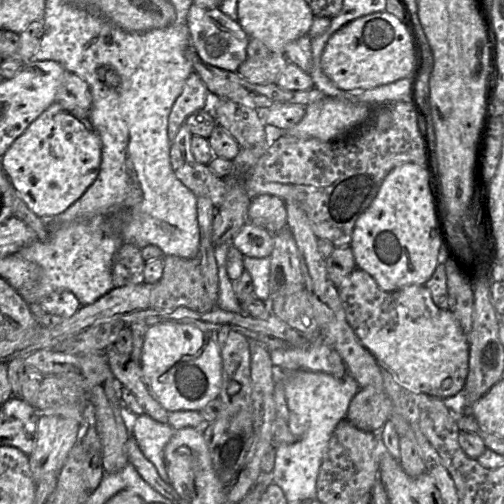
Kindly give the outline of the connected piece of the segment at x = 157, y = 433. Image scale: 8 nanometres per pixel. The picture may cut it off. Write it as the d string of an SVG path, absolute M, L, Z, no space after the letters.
M146 414L135 416L130 436L138 443L143 455L154 465L161 479L168 483L164 463L164 448L174 429L169 423L161 423Z

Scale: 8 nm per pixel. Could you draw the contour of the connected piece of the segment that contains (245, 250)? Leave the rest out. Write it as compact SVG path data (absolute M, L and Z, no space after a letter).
M250 222L239 229L231 244L243 255L254 258L270 257L274 248L273 234Z

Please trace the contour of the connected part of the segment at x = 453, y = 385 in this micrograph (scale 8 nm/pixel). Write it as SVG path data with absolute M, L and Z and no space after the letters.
M355 268L338 286L338 293L347 321L360 343L399 384L413 392L447 402L460 397L469 371L468 337L450 310L440 309L434 304L424 285L409 285L394 292L385 292L367 272Z

